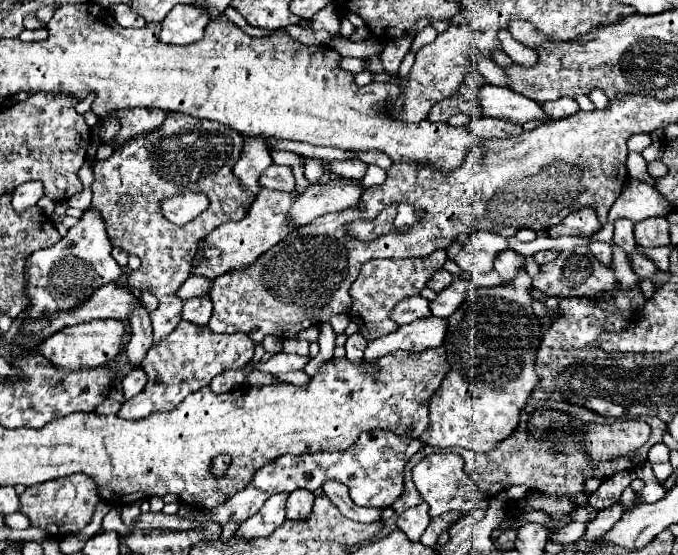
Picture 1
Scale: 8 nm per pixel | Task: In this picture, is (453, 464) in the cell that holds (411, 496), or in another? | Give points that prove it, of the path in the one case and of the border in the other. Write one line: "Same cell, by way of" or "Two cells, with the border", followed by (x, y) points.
Two cells, with the border (413, 477), (415, 487), (417, 487), (419, 493), (421, 493), (421, 497), (423, 497), (424, 502)

